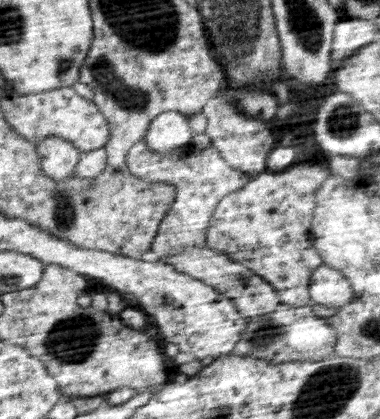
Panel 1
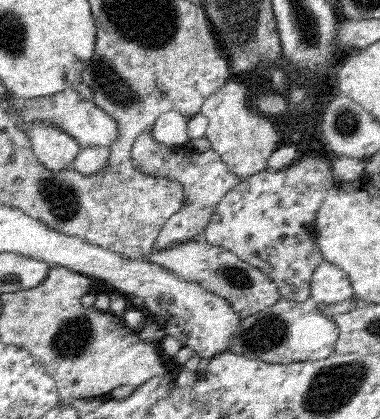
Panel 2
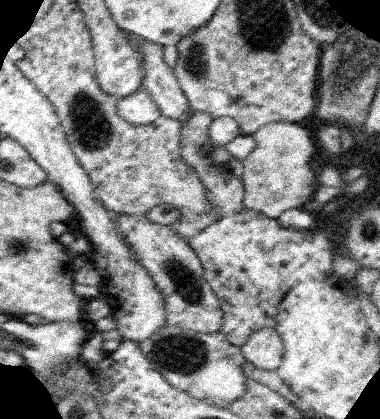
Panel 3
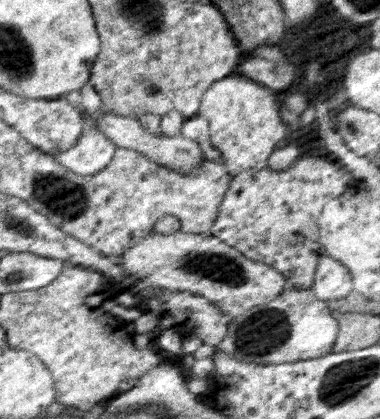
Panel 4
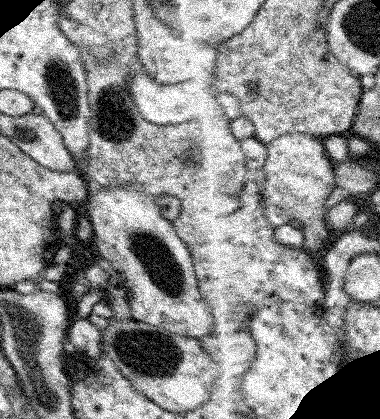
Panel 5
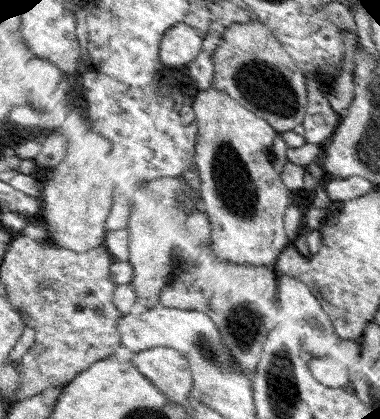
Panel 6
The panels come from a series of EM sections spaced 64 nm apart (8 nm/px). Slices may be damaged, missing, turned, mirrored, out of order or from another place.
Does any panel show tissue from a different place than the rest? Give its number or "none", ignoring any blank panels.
none

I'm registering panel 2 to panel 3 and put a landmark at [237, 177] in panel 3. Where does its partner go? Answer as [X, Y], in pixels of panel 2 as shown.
[210, 156]

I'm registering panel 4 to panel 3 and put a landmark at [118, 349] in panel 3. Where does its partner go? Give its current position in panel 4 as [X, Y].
[210, 365]

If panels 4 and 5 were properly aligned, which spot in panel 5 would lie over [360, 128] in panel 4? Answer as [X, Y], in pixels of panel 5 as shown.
[364, 273]

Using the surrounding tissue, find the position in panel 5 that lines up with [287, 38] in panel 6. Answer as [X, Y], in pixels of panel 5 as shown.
[141, 406]

